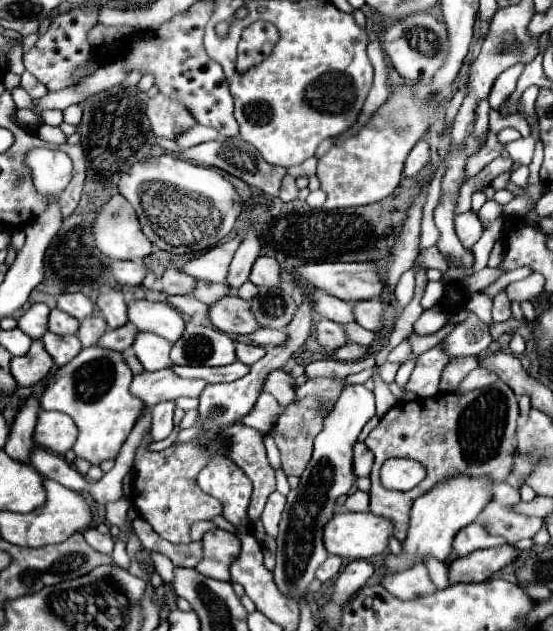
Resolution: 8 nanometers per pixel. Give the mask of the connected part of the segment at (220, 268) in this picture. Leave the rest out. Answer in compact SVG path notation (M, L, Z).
M232 237L230 241L218 243L216 247L208 249L204 255L198 255L196 259L184 263L182 271L202 279L202 281L212 281L212 283L222 283L226 281L226 273L230 267L230 261L240 245L238 237Z

